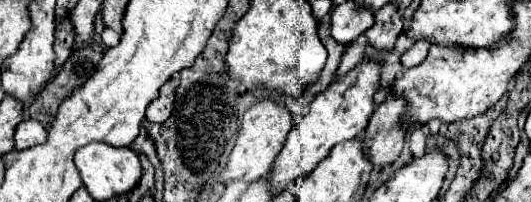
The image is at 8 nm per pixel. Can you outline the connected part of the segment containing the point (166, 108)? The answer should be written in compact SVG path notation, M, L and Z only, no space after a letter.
M169 79L167 85L161 87L159 97L147 107L147 115L145 117L149 121L153 121L153 123L167 121L167 117L173 111L173 105L175 105L175 89L177 89L177 81L175 79Z

